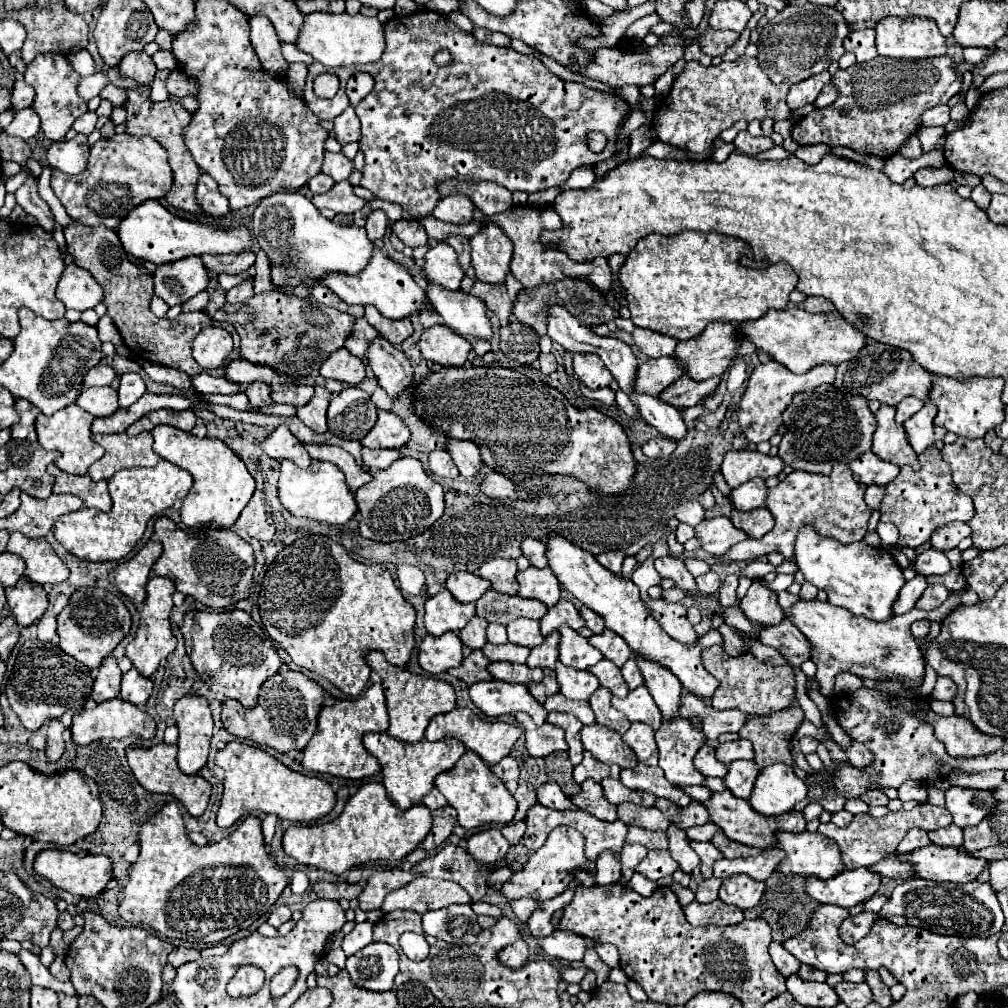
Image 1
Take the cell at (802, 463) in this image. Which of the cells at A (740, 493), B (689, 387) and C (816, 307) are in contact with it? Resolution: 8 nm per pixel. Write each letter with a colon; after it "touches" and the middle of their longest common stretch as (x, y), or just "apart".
A: apart
B: apart
C: apart

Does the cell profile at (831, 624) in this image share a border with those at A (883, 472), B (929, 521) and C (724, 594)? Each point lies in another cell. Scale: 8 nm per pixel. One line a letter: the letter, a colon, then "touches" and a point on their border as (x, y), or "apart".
A: apart
B: apart
C: apart

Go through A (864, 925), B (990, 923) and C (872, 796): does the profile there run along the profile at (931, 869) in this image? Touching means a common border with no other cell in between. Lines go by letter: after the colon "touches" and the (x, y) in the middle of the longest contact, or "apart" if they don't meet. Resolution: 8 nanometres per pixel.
A: apart
B: touches (943, 881)
C: apart

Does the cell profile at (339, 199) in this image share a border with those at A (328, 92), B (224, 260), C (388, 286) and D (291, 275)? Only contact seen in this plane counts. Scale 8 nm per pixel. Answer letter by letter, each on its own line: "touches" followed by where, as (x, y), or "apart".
A: apart
B: apart
C: apart
D: touches (313, 203)

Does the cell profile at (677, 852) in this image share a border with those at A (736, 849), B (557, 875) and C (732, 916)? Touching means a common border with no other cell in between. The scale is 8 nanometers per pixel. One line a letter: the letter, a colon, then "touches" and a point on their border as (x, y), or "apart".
A: apart
B: apart
C: apart

